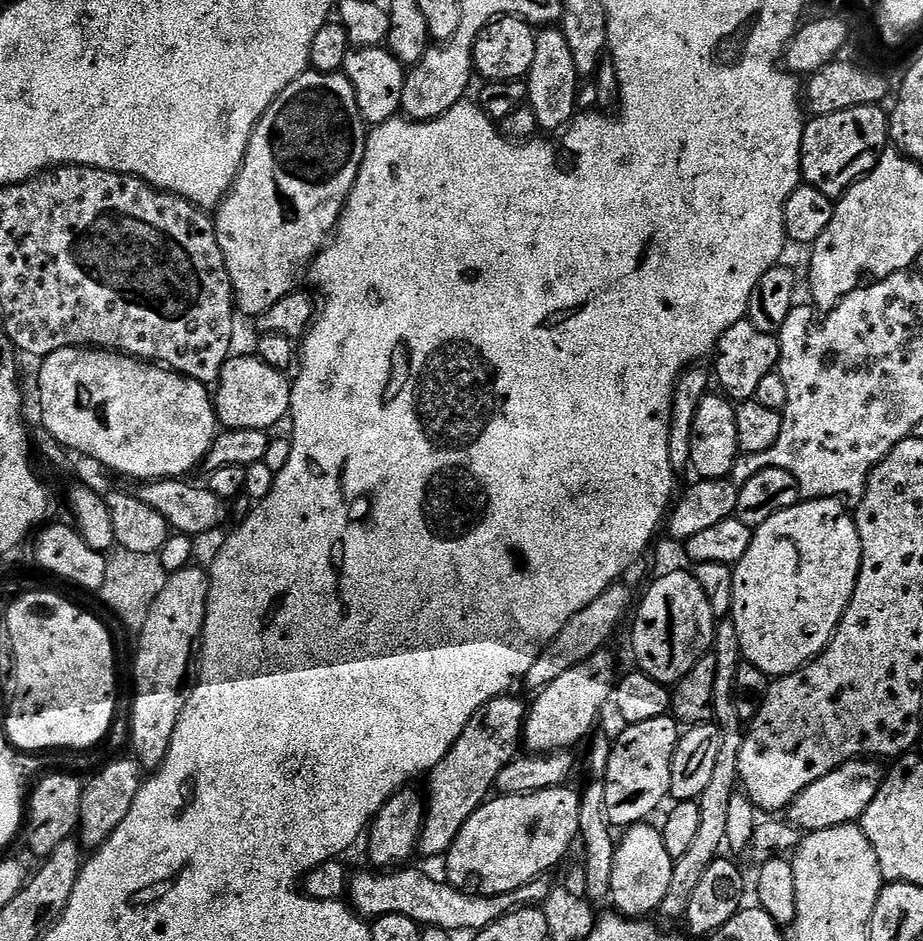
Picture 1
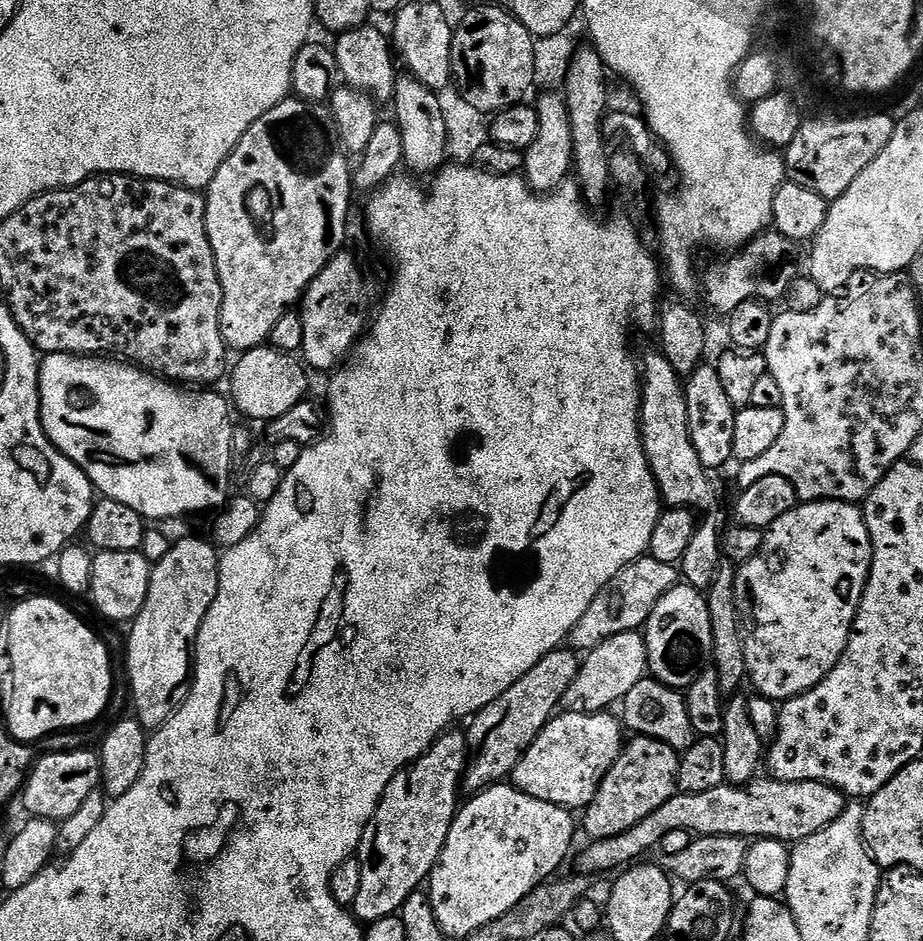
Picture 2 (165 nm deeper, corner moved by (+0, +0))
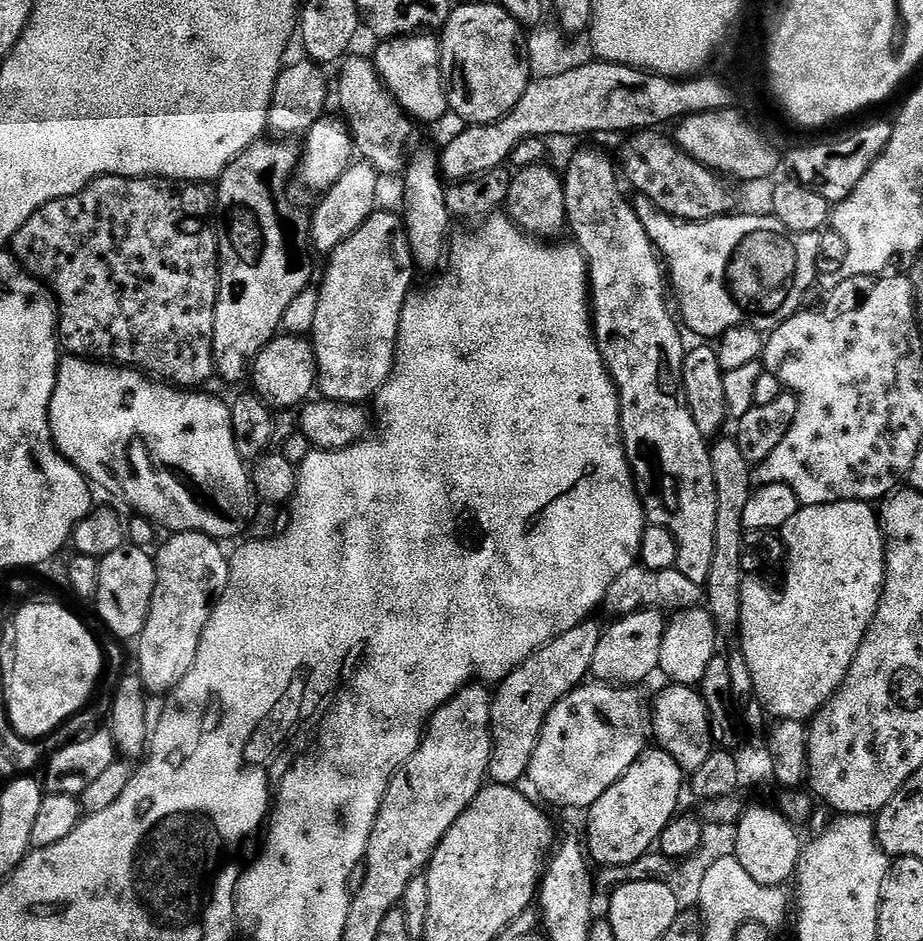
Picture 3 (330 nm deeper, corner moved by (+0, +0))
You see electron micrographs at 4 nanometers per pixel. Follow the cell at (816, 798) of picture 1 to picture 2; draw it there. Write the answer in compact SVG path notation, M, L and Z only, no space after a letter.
M757 778L750 784L737 786L719 784L714 790L702 790L702 794L680 792L671 796L654 814L646 814L642 822L630 826L614 838L593 840L580 856L579 871L589 878L599 872L619 873L621 870L643 861L648 851L659 849L662 838L674 830L686 830L697 836L742 836L758 840L780 840L783 844L795 846L800 841L818 834L830 822L840 817L846 807L846 797L834 786L817 780L786 782L775 778Z

